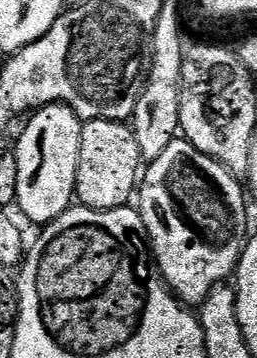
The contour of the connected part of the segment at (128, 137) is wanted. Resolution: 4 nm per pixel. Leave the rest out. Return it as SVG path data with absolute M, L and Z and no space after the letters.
M84 121L75 185L78 205L87 206L90 210L112 210L118 206L128 205L140 181L141 159L134 129L127 122Z

